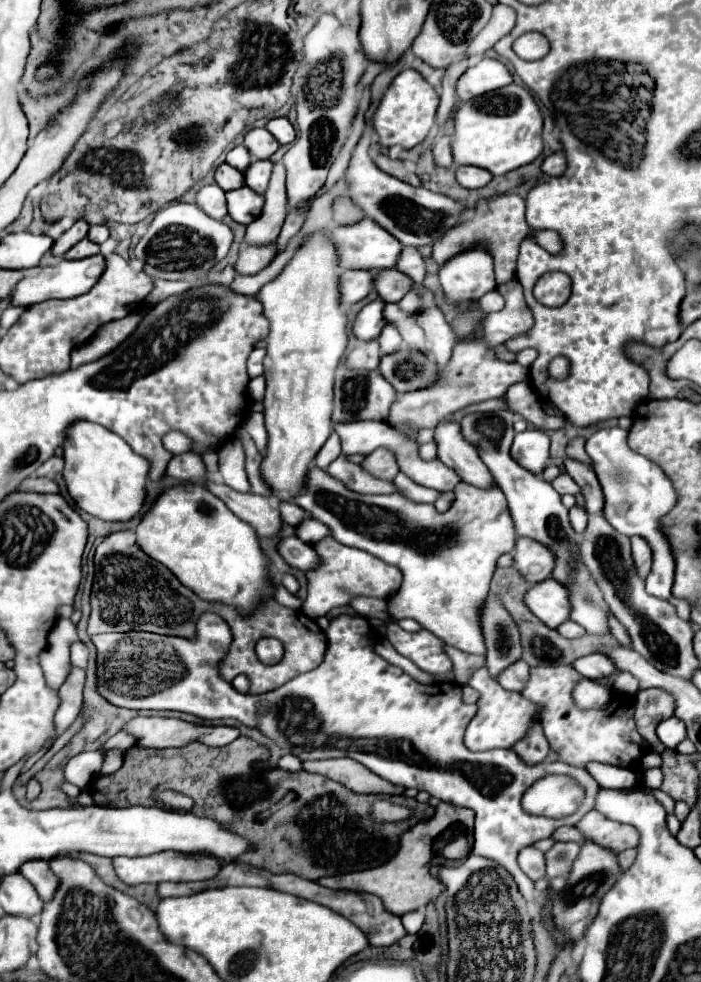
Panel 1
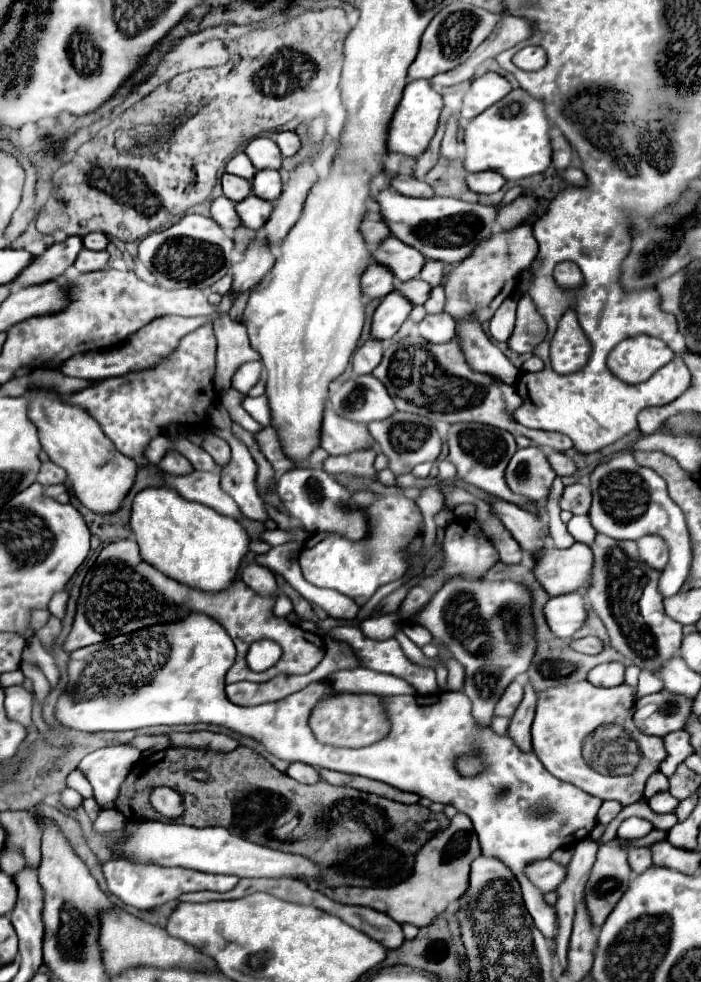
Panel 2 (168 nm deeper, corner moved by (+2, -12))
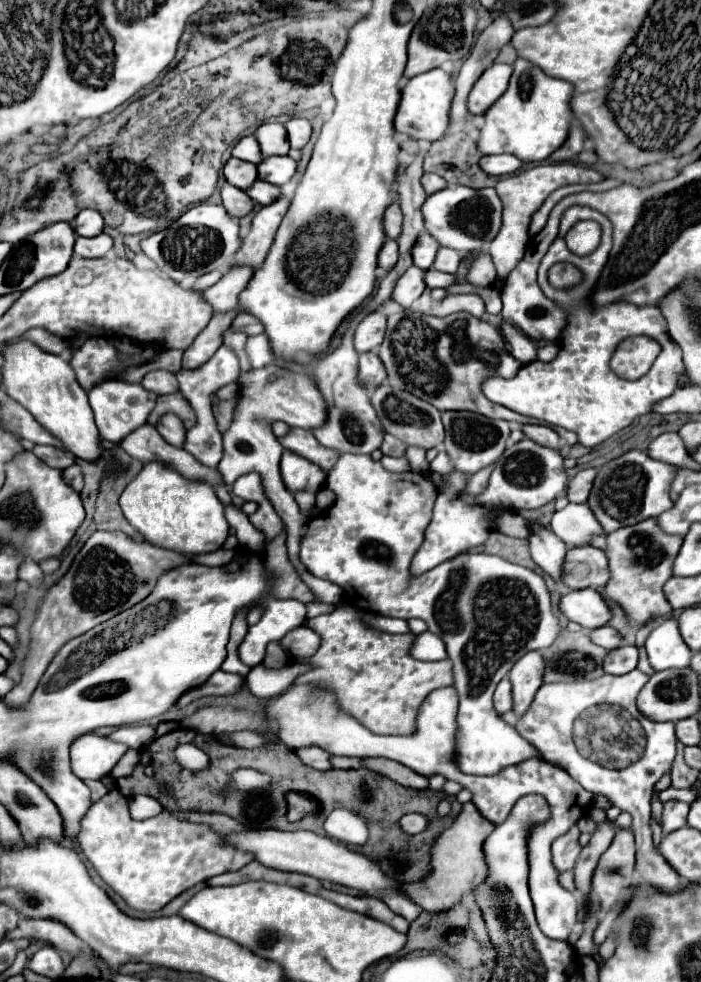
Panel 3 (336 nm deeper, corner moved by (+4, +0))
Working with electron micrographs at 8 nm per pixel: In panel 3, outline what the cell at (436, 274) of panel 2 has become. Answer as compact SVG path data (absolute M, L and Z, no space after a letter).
M440 248L438 250L438 258L434 260L434 270L440 272L456 272L460 264L460 252L452 250L452 248Z

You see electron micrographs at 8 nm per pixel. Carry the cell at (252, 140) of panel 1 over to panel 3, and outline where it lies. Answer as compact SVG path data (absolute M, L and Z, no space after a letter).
M268 122L268 124L262 124L256 134L254 134L262 146L262 154L268 158L268 156L274 156L274 154L288 154L290 150L290 144L288 144L288 136L286 136L286 128L284 124L278 124L278 122Z

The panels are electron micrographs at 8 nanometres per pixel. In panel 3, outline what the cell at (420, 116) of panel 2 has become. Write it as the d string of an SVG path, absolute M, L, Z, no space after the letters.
M440 68L424 72L420 76L414 76L408 80L406 88L402 90L402 100L398 106L398 114L394 120L394 126L398 132L404 132L412 138L422 138L422 140L440 140L450 124L450 104L454 98L454 82L452 76Z

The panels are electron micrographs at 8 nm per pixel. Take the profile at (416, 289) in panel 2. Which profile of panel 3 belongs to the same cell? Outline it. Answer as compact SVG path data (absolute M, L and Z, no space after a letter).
M428 270L426 272L426 286L428 288L448 288L456 284L456 274L446 274L438 270Z

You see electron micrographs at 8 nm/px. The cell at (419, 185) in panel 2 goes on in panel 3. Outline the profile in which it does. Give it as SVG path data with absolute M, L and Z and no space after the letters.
M424 174L422 176L422 186L424 186L426 194L434 194L434 192L446 188L448 182L442 176L438 176L438 174Z

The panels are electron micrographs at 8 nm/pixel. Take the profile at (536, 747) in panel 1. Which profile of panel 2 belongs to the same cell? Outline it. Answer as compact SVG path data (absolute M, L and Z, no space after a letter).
M524 684L524 700L520 702L520 706L518 706L518 710L512 716L510 726L508 726L508 736L524 752L532 752L530 726L534 720L534 708L536 708L536 692L532 690L532 686Z

